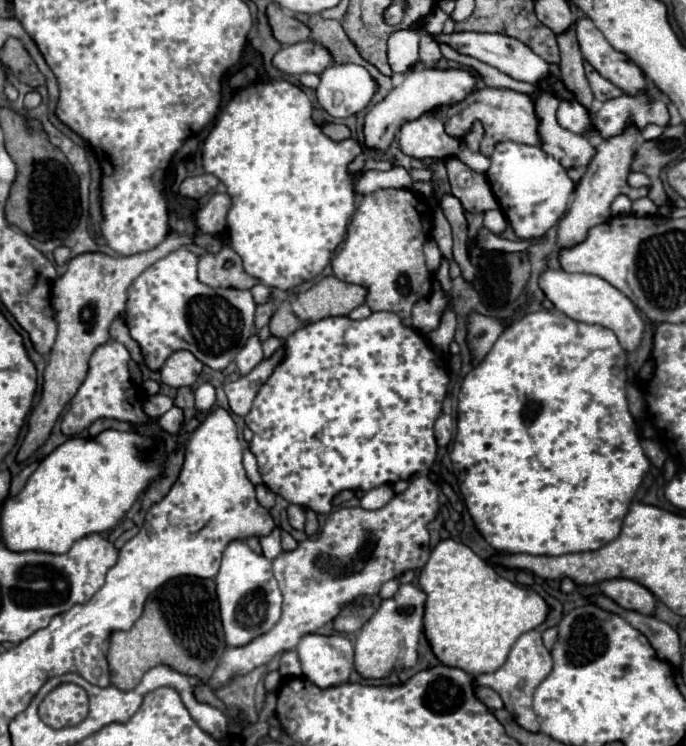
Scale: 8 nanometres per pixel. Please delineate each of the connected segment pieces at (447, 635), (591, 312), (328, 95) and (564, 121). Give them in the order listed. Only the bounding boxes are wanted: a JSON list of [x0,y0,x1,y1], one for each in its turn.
[[418,540,548,676],[538,268,644,352],[316,64,376,118],[556,100,596,136]]

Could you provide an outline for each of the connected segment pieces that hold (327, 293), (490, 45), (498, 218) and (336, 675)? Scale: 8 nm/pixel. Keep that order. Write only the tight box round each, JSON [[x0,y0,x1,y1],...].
[[270,276,366,340],[434,32,550,84],[484,210,506,234],[296,634,354,688]]

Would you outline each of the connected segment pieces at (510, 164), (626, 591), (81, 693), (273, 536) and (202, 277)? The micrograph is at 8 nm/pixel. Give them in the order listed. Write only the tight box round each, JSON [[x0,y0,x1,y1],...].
[[486,142,574,238],[600,578,656,616],[38,684,88,728],[260,526,282,560],[198,246,260,290]]

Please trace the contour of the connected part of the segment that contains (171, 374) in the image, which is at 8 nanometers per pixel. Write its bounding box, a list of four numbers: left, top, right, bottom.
[160,350,204,388]

